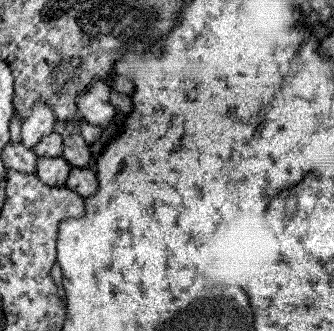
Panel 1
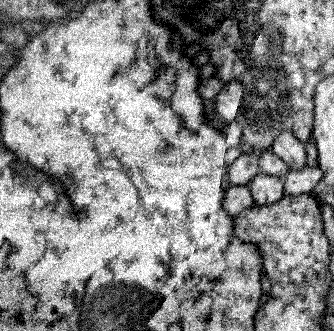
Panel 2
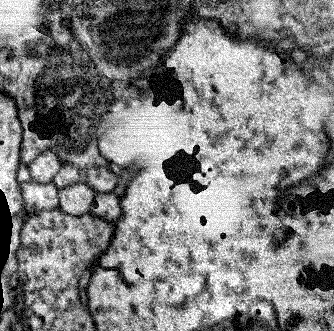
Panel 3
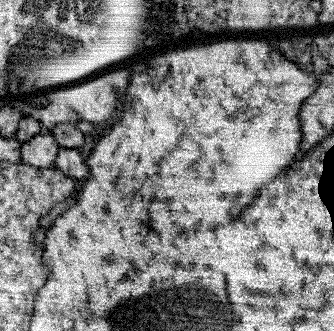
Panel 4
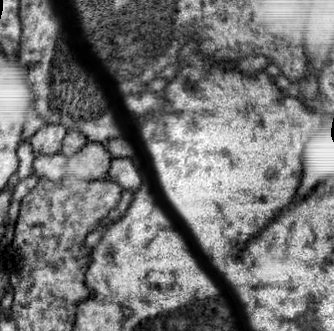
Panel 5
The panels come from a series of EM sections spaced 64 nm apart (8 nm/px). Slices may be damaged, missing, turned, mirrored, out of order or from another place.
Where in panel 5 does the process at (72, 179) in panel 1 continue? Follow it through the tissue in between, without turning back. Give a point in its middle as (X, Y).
(123, 171)

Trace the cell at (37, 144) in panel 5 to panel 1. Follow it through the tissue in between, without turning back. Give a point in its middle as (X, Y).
(41, 124)

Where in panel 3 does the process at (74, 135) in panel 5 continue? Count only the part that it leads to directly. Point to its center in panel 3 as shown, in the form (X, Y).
(68, 175)

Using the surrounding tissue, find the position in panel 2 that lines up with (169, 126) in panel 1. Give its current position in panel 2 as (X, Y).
(168, 111)

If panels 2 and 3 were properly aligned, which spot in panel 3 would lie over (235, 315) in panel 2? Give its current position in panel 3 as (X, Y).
(112, 321)

